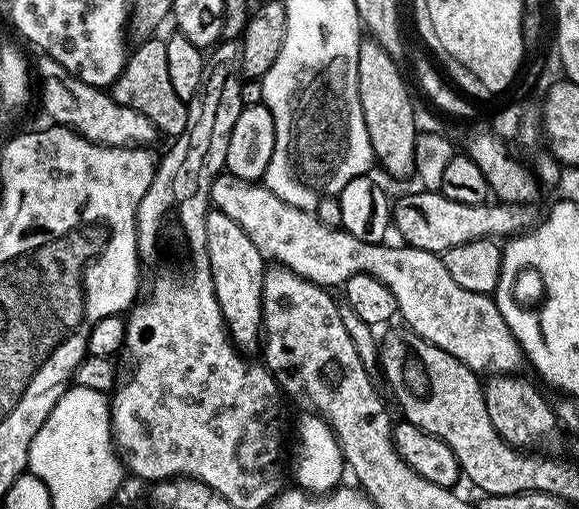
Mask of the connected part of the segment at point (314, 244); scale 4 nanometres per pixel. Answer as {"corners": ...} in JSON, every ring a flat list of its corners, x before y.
{"corners":[[227,171,218,174,212,181,209,202,242,227,266,261,286,266,307,281,325,287,343,286,345,281,359,273,370,275,390,287,399,316,404,316,403,324,411,332,434,343,434,347,442,347,442,351,466,363,466,367,473,369,477,375,516,375,521,372,520,364,523,366,526,358,506,319,502,319,502,311,498,311,495,300,489,294,466,291,466,287,454,283,450,271,446,271,443,256,413,249,411,245,403,243,375,245,362,239,354,239,354,235,347,233,344,228,332,228,319,221,315,212,294,208,293,205,278,199,266,185,243,180]]}

